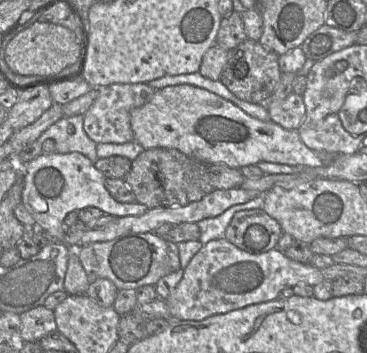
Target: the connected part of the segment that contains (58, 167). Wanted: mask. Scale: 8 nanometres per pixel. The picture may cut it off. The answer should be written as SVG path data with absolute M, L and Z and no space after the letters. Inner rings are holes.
M79 152L52 153L37 156L21 168L23 178L22 203L35 219L38 229L50 235L50 243L63 243L69 227L64 225L65 216L74 210L96 207L105 214L117 217L139 216L149 208L135 203L120 203L108 192L105 186L106 177L86 156Z

